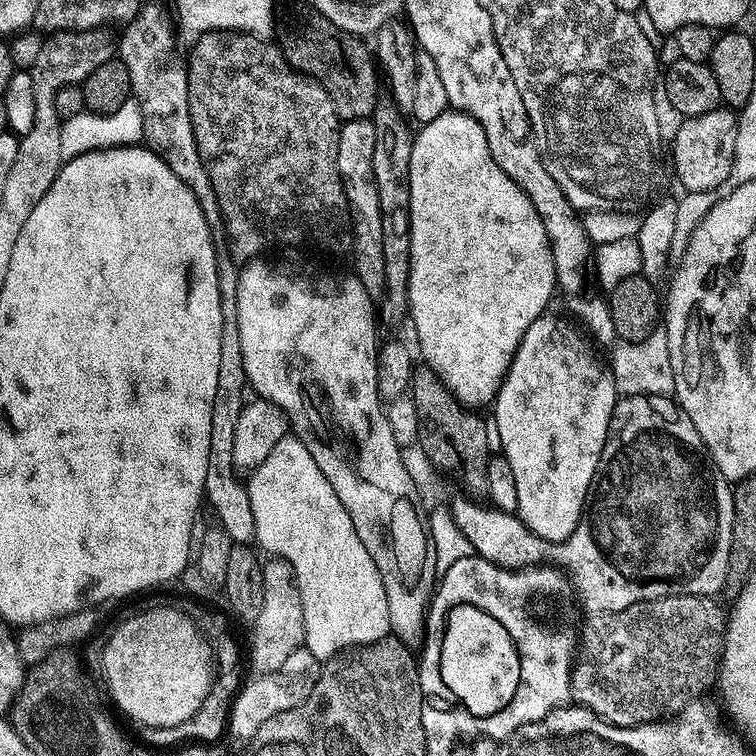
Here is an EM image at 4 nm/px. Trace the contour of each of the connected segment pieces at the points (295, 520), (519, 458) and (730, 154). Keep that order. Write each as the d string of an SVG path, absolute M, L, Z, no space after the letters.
M295 434L286 435L278 446L274 446L274 450L270 450L266 462L251 469L249 476L252 477L247 477L246 487L250 494L250 510L254 510L255 543L261 544L269 552L269 557L284 560L292 568L302 604L303 647L306 651L317 662L327 662L350 648L373 644L389 635L392 623L382 574L378 574L374 558L370 558L366 546L362 546L362 538L358 538L358 530L354 530L354 522L350 522L346 506L338 502L334 486L326 482L326 474L318 470L318 462L310 458L310 450L302 446Z
M545 314L539 316L534 322L530 322L530 330L526 330L518 350L512 356L504 381L500 383L500 389L496 392L494 415L498 422L498 438L500 439L502 455L506 458L506 462L510 462L510 467L514 473L514 483L518 489L516 512L520 520L534 534L538 534L538 538L546 538L550 542L562 542L566 538L570 538L570 534L574 534L574 530L580 521L580 515L584 513L584 503L588 501L588 491L592 488L592 479L598 470L598 462L602 458L602 450L606 446L610 418L618 399L618 393L611 371L605 365L604 368L600 365L599 358L592 353L593 345L585 339L581 329L579 327L576 327L577 329L571 328L566 321L559 320L558 317L552 315Z
M727 106L685 118L682 126L678 126L678 134L670 142L670 164L676 167L681 189L684 192L715 193L716 188L726 182L734 166L737 138L738 116Z

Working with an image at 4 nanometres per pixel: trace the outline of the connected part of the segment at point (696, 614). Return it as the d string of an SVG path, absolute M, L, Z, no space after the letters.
M663 596L657 600L647 600L617 612L601 612L589 615L588 621L582 624L582 639L578 644L578 661L572 671L571 699L579 707L586 708L599 720L619 728L633 728L639 724L655 724L665 718L679 717L692 700L699 700L708 687L715 685L720 671L720 657L724 654L724 634L726 631L726 612L716 605L717 601L710 596Z

